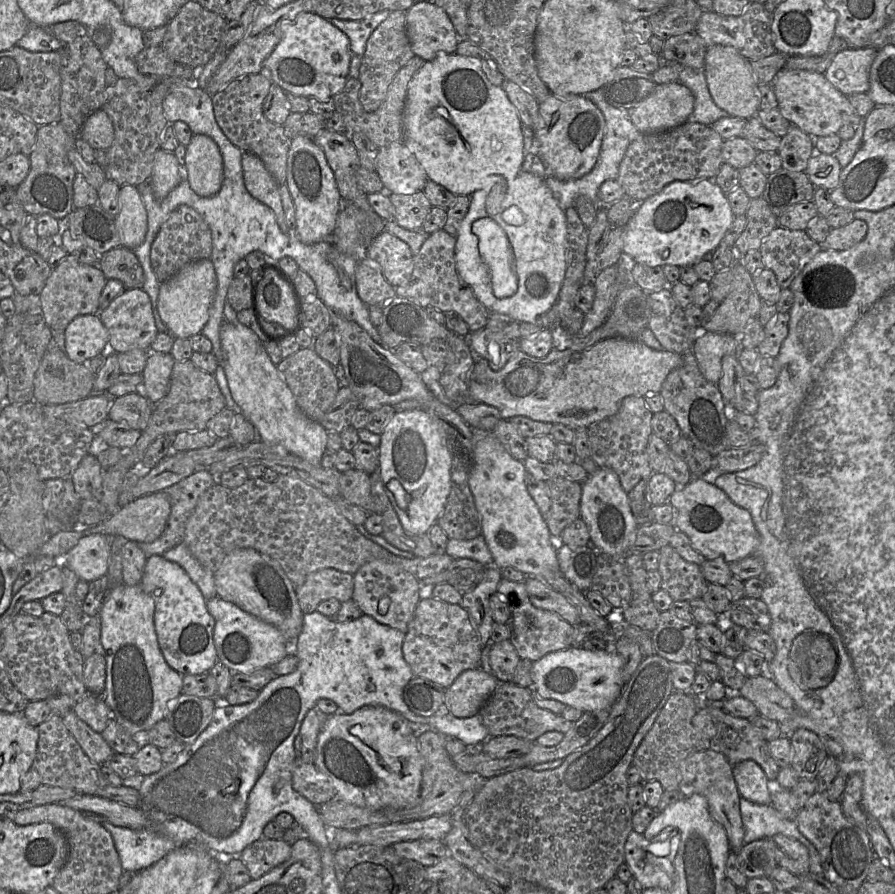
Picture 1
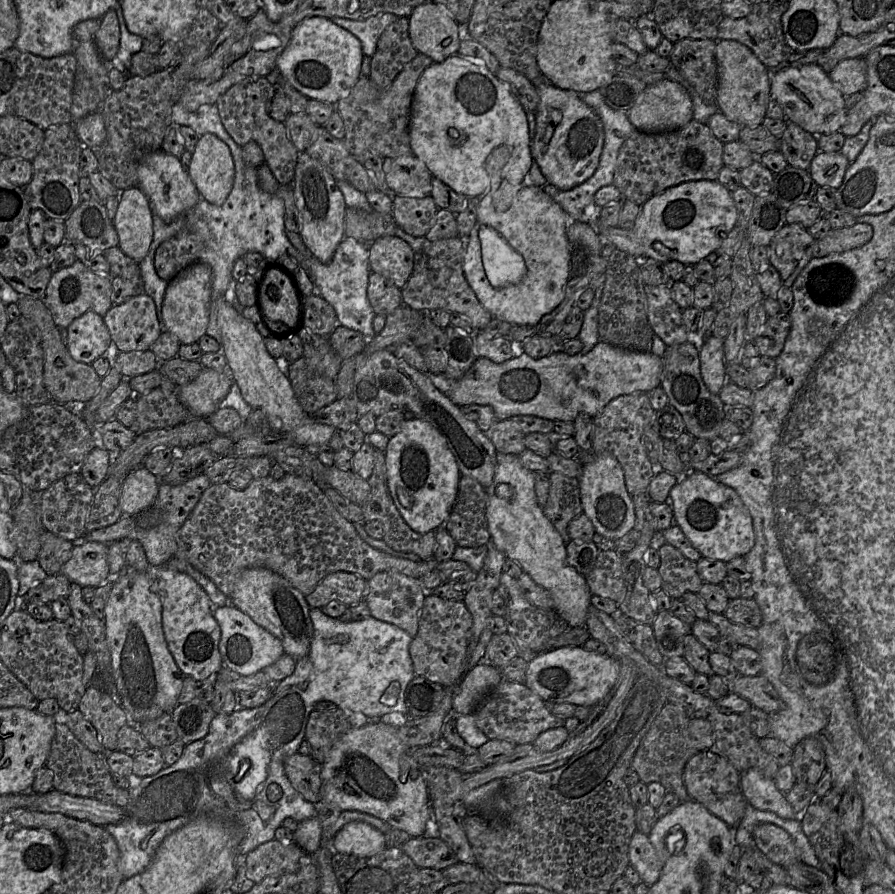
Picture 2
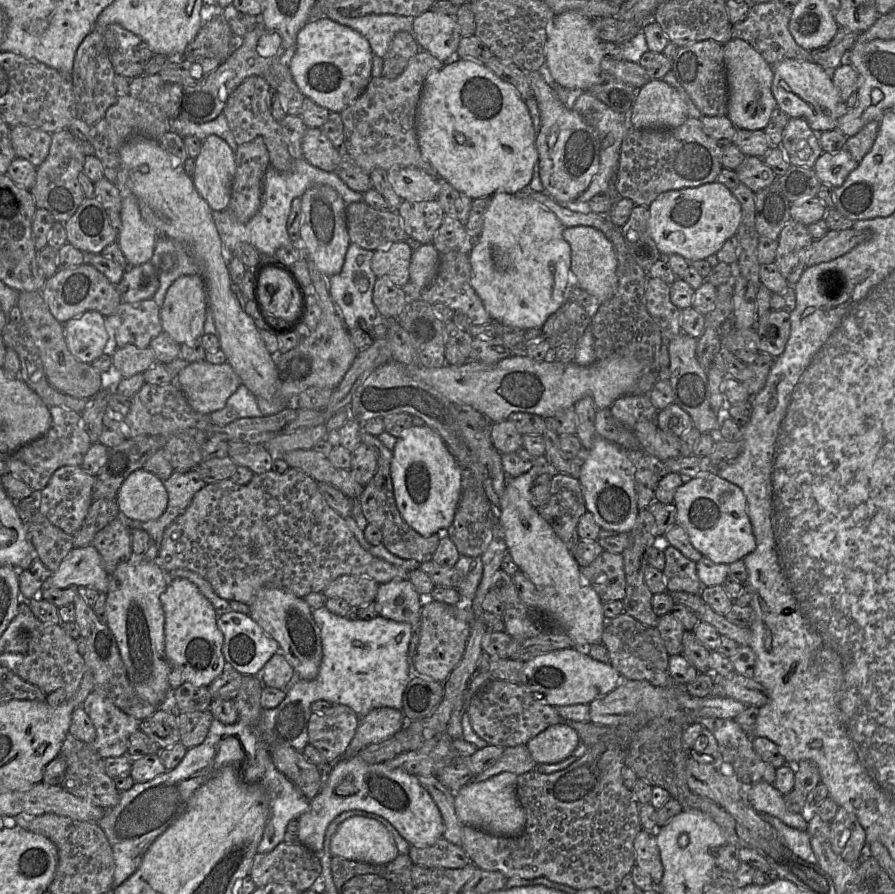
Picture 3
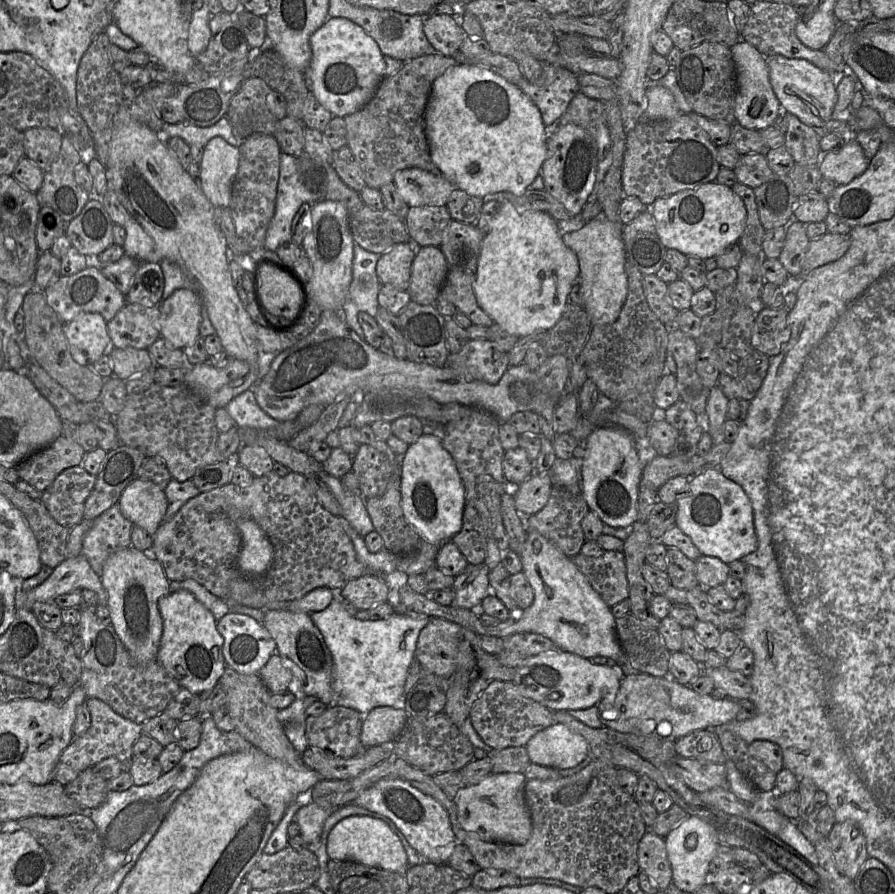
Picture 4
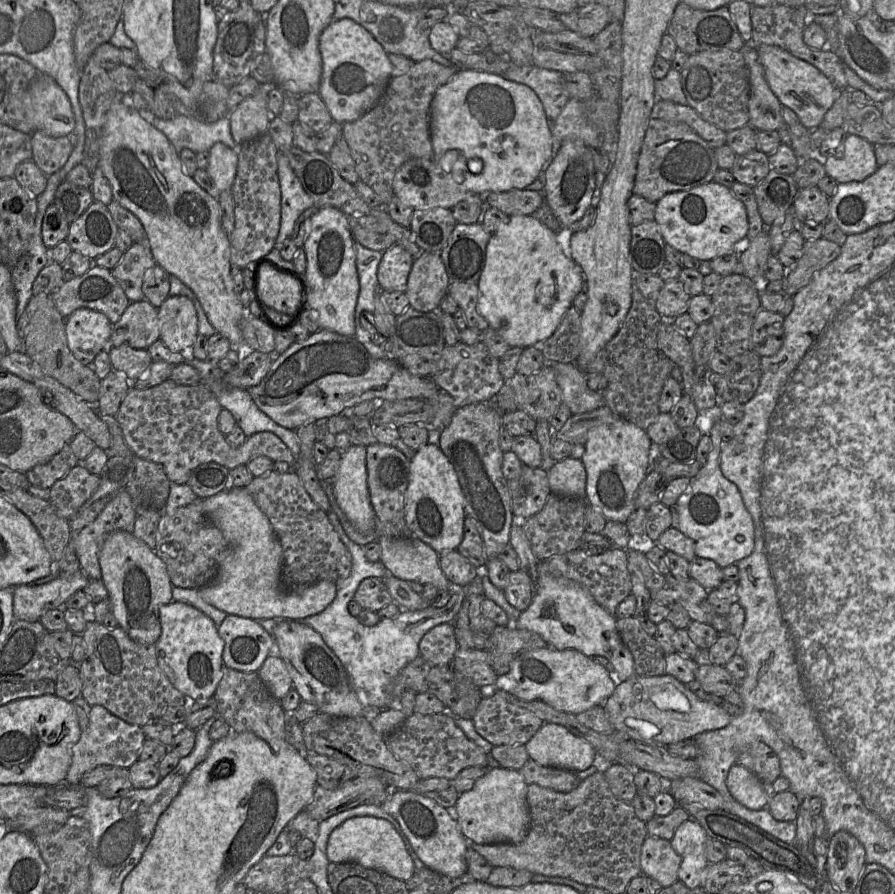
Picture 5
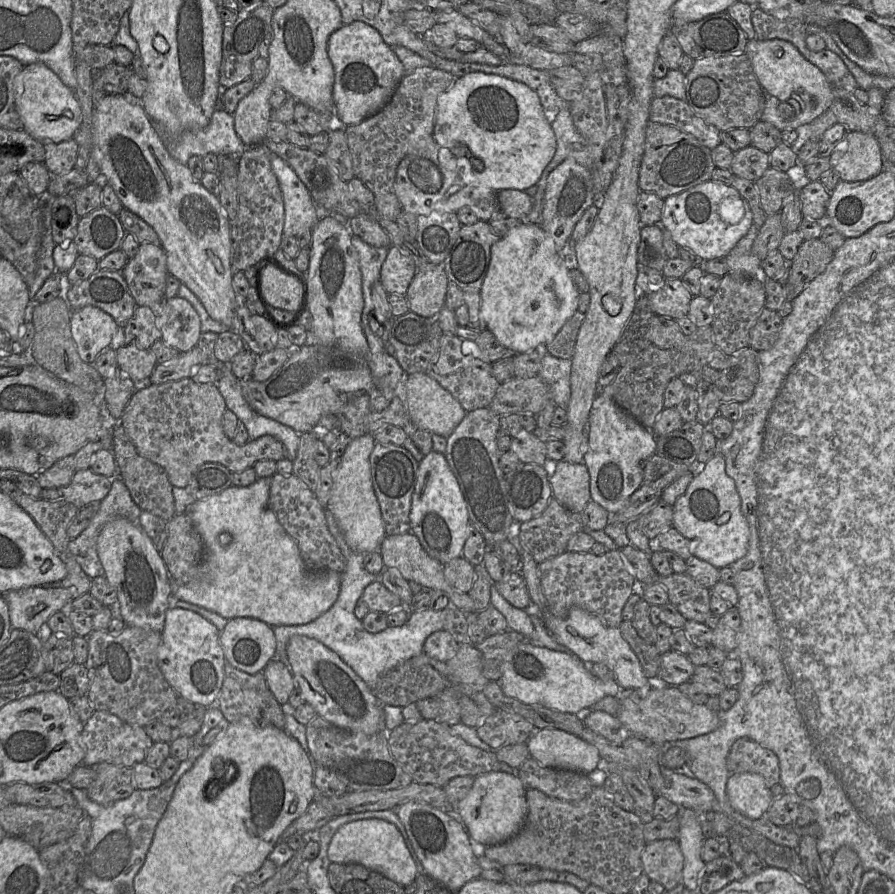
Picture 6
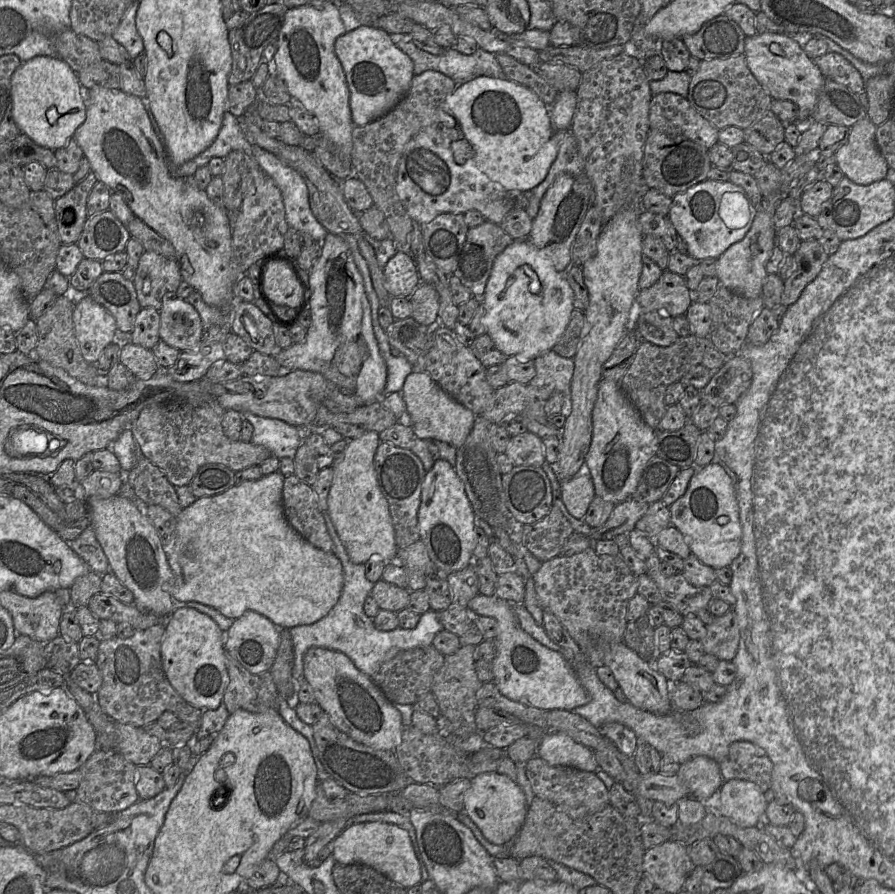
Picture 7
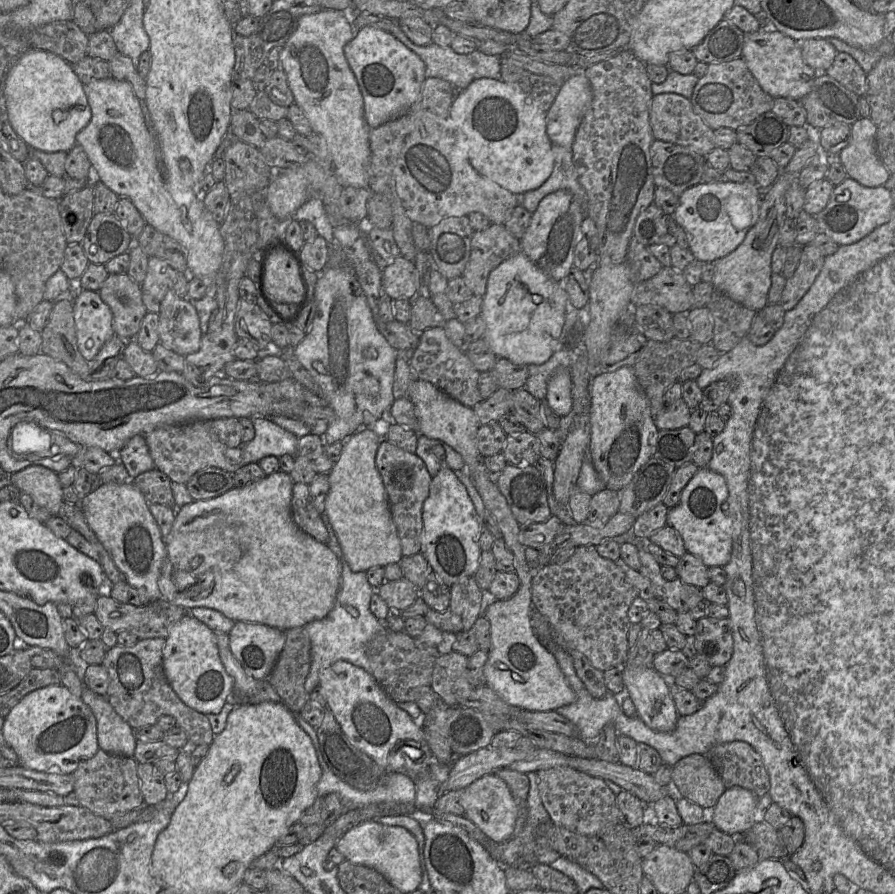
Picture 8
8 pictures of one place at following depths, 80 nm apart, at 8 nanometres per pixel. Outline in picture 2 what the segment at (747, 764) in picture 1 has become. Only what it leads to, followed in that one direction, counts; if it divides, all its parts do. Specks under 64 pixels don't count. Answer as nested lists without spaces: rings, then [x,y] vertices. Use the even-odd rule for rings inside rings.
[[[750,768],[741,773],[740,785],[745,799],[754,808],[773,812],[784,819],[799,819],[775,781],[765,777],[759,769]]]

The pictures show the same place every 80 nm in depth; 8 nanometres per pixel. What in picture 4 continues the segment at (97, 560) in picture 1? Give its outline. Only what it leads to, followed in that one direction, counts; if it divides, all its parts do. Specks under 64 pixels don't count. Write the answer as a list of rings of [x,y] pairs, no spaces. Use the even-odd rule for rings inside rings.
[[[82,555],[64,559],[40,585],[29,591],[17,590],[17,608],[32,609],[36,602],[52,603],[54,599],[74,589],[90,589],[97,593],[99,605],[108,604],[107,591],[88,560]]]

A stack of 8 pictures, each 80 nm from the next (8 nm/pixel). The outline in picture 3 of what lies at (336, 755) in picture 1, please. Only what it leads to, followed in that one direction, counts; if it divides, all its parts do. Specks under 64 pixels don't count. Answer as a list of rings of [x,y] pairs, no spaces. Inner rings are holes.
[[[353,755],[342,757],[326,770],[324,783],[311,800],[309,810],[298,818],[297,836],[300,844],[315,854],[320,853],[324,847],[325,833],[329,824],[341,813],[350,810],[362,810],[385,818],[411,846],[425,848],[443,838],[445,826],[441,812],[429,792],[419,783],[417,776],[403,769],[389,769],[384,763],[369,764],[358,755]]]

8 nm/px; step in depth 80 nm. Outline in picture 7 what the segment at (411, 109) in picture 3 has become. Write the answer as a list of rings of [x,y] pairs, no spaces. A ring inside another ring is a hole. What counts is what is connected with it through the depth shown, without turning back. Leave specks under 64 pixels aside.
[[[427,70],[414,75],[409,91],[392,110],[369,124],[355,126],[352,131],[353,175],[364,183],[372,196],[374,206],[384,214],[397,251],[410,254],[409,234],[413,227],[413,220],[396,192],[399,160],[406,144],[418,132],[431,128],[433,123],[441,121],[441,116],[448,114],[442,110],[442,103],[457,87],[454,80],[439,71]]]

